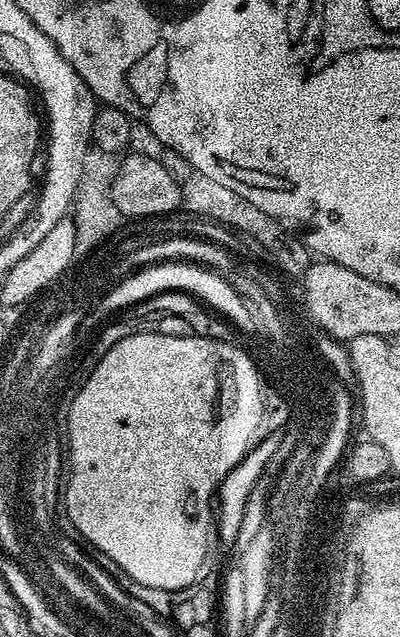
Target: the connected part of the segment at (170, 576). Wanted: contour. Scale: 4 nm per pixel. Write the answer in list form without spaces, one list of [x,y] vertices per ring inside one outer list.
[[[137,331],[130,337],[124,337],[118,342],[99,362],[97,362],[94,370],[89,373],[86,380],[80,386],[76,397],[73,399],[72,406],[69,408],[68,431],[66,438],[66,481],[68,477],[68,485],[63,486],[63,512],[68,513],[68,517],[72,520],[72,525],[85,537],[91,548],[102,551],[106,555],[110,555],[110,559],[114,559],[114,563],[118,563],[118,567],[122,567],[122,571],[126,571],[126,575],[130,575],[130,579],[138,579],[138,583],[146,583],[146,587],[158,587],[162,589],[179,590],[184,589],[190,584],[194,584],[201,576],[202,570],[205,568],[204,556],[208,553],[208,532],[210,534],[214,529],[214,498],[217,496],[220,485],[224,481],[224,477],[238,462],[243,460],[248,450],[257,440],[256,426],[259,422],[266,418],[266,402],[262,392],[262,378],[257,370],[255,361],[242,348],[236,349],[235,344],[226,342],[218,342],[214,339],[202,338],[198,336],[175,337],[174,335],[158,335],[154,331]]]

